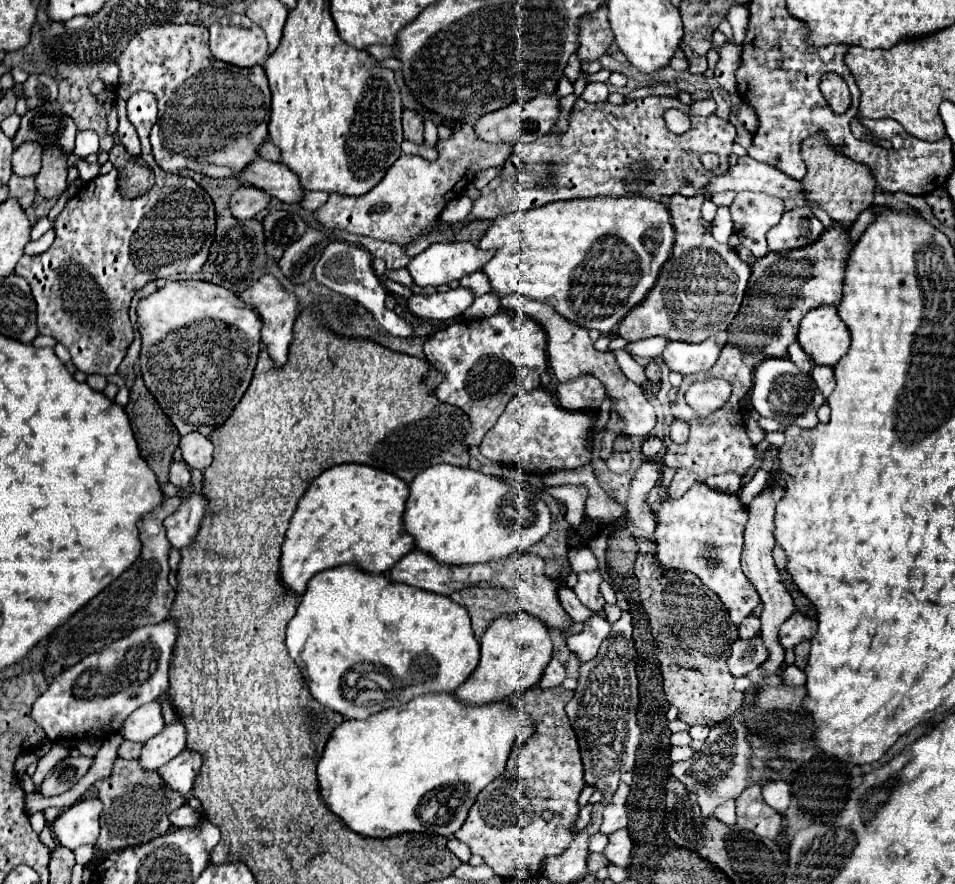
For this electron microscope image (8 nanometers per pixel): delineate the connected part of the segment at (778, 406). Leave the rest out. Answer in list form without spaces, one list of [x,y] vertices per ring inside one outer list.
[[[780,358],[780,360],[764,360],[760,366],[756,366],[754,372],[754,386],[750,394],[752,406],[760,416],[774,418],[782,422],[784,426],[796,424],[800,428],[814,428],[818,424],[816,410],[826,404],[822,392],[818,390],[816,382],[808,372],[802,372],[792,360]]]

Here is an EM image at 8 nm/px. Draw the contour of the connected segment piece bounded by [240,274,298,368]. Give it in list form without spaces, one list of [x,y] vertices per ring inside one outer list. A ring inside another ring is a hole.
[[[266,274],[256,284],[252,284],[246,292],[242,292],[240,300],[258,312],[258,316],[262,320],[260,344],[266,348],[266,352],[274,360],[276,368],[280,368],[280,364],[286,364],[288,344],[292,340],[292,326],[294,326],[294,322],[298,318],[298,300],[296,300],[296,296],[288,294],[274,276]]]

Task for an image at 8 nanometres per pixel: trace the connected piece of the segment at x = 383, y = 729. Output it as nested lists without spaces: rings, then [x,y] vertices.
[[[428,694],[428,696],[418,696],[414,700],[410,700],[408,704],[402,704],[398,708],[388,708],[384,712],[378,712],[376,716],[370,716],[366,720],[344,720],[340,726],[334,728],[322,758],[318,760],[318,788],[320,788],[320,796],[324,800],[324,804],[328,806],[328,810],[340,818],[344,822],[344,826],[360,836],[366,838],[386,838],[386,836],[398,836],[400,832],[420,832],[420,834],[438,834],[438,836],[448,836],[454,834],[466,820],[470,804],[476,800],[478,792],[482,788],[486,788],[496,776],[500,776],[506,768],[506,760],[516,744],[518,738],[528,740],[528,736],[532,736],[532,722],[528,720],[528,716],[516,712],[512,708],[512,704],[508,700],[504,702],[494,702],[494,704],[486,704],[486,706],[464,706],[460,700],[456,700],[456,696],[452,694]]]

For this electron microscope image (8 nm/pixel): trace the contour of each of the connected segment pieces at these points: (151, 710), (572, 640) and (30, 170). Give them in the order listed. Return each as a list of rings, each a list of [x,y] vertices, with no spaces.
[[[154,700],[150,704],[140,706],[138,710],[134,710],[126,722],[122,724],[122,728],[118,730],[126,740],[132,742],[146,742],[150,738],[154,738],[160,730],[164,728],[164,718],[160,712],[160,704]]]
[[[594,614],[584,622],[584,630],[580,634],[574,634],[568,638],[568,648],[580,662],[588,662],[596,656],[602,640],[610,634],[610,624],[606,618]]]
[[[22,144],[12,154],[12,170],[16,176],[36,176],[40,172],[42,150],[38,144]]]

